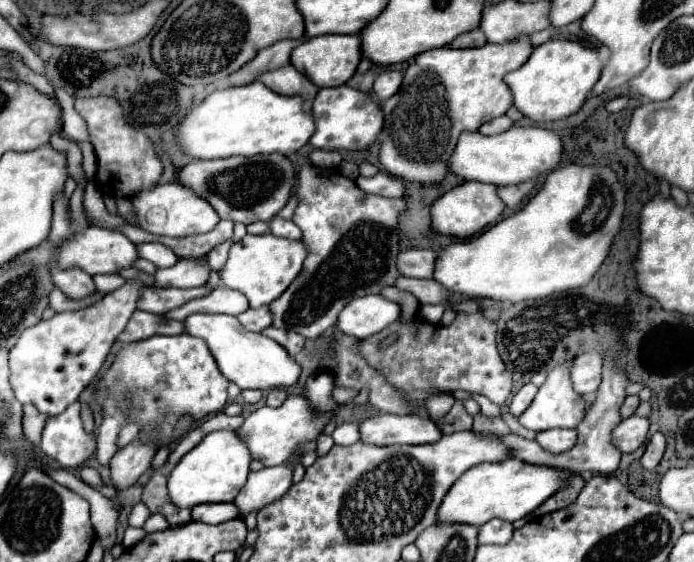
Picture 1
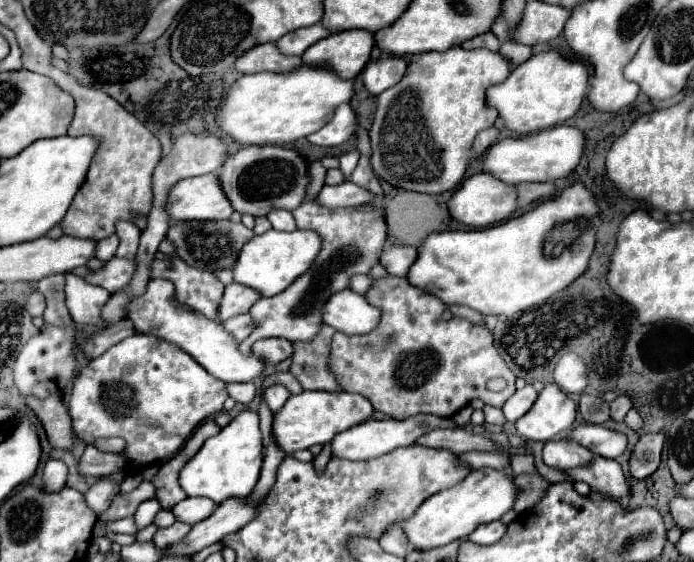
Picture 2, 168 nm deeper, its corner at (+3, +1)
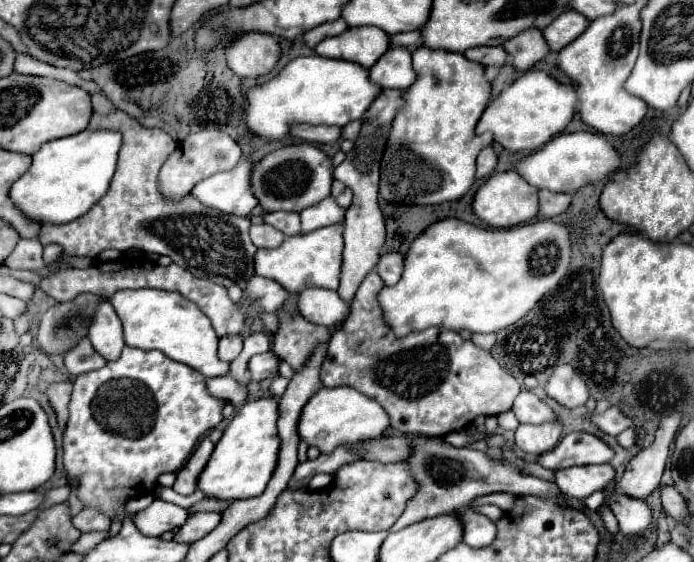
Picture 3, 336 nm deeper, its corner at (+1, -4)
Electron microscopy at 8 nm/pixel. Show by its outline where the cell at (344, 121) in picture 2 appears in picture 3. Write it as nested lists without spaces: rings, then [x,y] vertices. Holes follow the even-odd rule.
[[[299,124],[291,128],[291,136],[303,138],[311,144],[335,144],[341,138],[341,126],[307,126]]]

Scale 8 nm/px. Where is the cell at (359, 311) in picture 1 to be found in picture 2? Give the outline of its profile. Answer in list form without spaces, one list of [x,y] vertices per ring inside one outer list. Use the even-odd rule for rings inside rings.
[[[343,289],[331,295],[323,305],[323,323],[341,333],[359,335],[375,329],[379,323],[379,309],[369,305],[363,295]]]

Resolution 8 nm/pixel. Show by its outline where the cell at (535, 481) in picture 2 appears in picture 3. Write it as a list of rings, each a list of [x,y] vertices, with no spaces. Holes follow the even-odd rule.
[[[495,492],[495,494],[487,494],[487,496],[479,496],[471,502],[471,506],[481,506],[481,504],[495,504],[499,506],[501,510],[511,510],[513,508],[513,502],[515,502],[515,494],[509,494],[509,492]]]

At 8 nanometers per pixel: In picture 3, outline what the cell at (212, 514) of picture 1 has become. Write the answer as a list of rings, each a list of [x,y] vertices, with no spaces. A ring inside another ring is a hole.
[[[157,498],[157,500],[153,500],[151,506],[137,512],[133,516],[133,522],[135,522],[135,526],[137,526],[137,530],[141,534],[145,534],[145,536],[161,536],[167,530],[183,526],[189,516],[191,516],[189,510]]]

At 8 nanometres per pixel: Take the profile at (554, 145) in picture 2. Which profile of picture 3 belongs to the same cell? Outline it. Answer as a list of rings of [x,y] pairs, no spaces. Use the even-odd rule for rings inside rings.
[[[573,132],[557,134],[543,148],[519,158],[515,170],[527,178],[535,188],[545,188],[553,192],[577,192],[585,184],[599,182],[619,168],[619,156],[613,148],[613,140],[603,134],[593,132]]]

